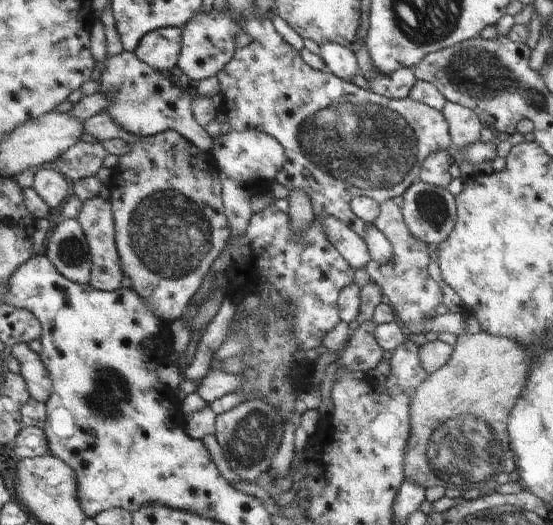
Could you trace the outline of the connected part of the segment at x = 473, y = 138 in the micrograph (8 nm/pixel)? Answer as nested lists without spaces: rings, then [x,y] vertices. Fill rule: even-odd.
[[[446,102],[444,108],[442,108],[442,116],[446,118],[448,122],[448,132],[450,132],[450,140],[452,140],[452,146],[456,150],[464,150],[472,144],[478,144],[480,140],[480,130],[484,128],[480,118],[460,106],[460,104],[452,104],[452,102]]]

